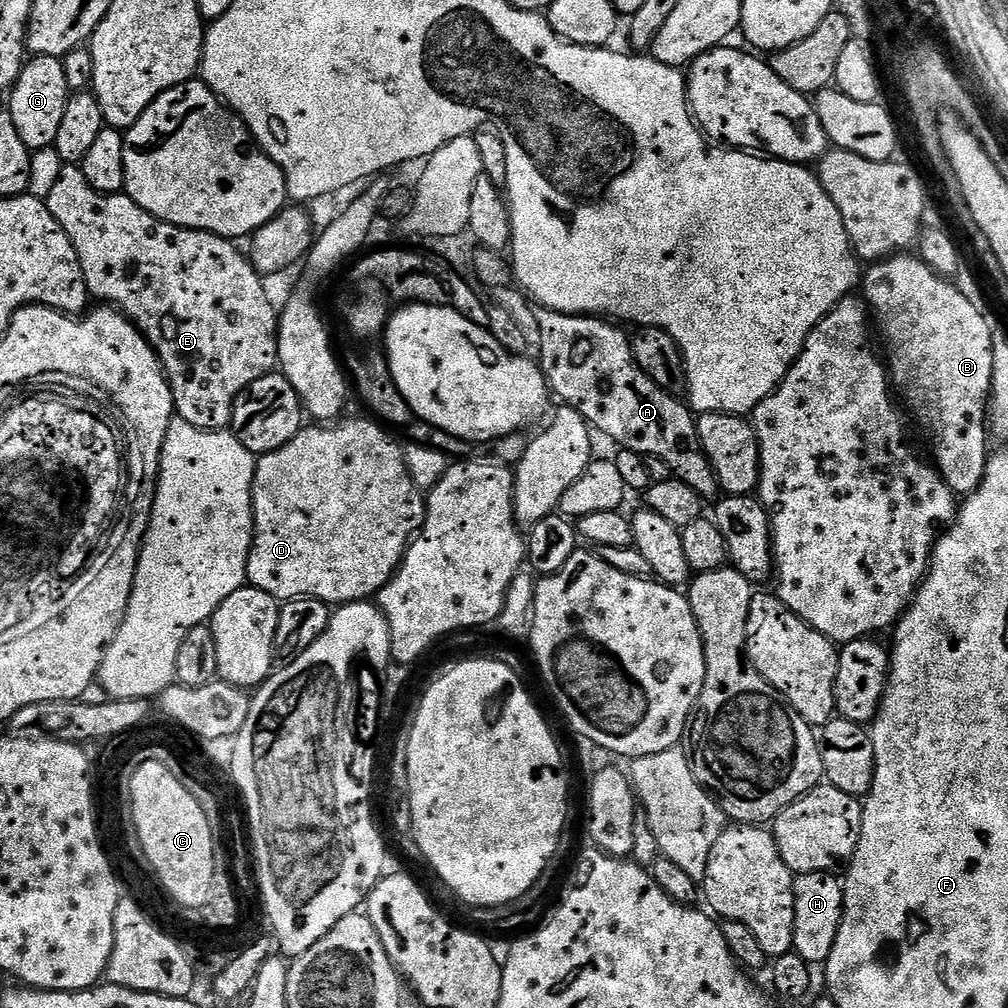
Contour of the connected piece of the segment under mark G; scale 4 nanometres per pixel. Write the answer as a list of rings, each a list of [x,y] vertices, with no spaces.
[[[33,55],[25,63],[19,78],[10,89],[6,111],[14,118],[18,138],[22,138],[22,142],[26,142],[30,150],[51,148],[55,145],[58,130],[62,127],[62,118],[66,115],[69,95],[66,70],[61,57]]]

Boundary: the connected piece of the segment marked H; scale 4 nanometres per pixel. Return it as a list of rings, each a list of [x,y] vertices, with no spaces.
[[[831,872],[802,874],[793,879],[794,886],[794,938],[793,949],[810,966],[827,965],[834,938],[844,913],[844,886],[839,875]]]

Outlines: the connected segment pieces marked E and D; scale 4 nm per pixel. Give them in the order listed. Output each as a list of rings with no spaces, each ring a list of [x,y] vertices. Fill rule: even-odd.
[[[64,166],[62,168],[58,182],[55,183],[46,203],[50,214],[54,214],[54,218],[62,226],[62,230],[66,230],[66,234],[78,254],[89,297],[96,299],[97,296],[100,299],[97,301],[123,312],[158,354],[158,358],[164,367],[164,377],[168,379],[168,385],[172,391],[176,416],[190,422],[190,426],[198,426],[211,432],[227,429],[232,423],[232,405],[236,403],[237,398],[251,384],[258,382],[258,378],[262,378],[273,371],[278,364],[278,308],[272,305],[272,300],[268,297],[267,290],[264,289],[263,282],[265,283],[265,281],[262,279],[261,273],[253,268],[251,259],[245,253],[243,256],[236,249],[237,245],[225,237],[215,236],[212,232],[199,232],[193,228],[179,228],[173,224],[167,224],[166,221],[151,216],[149,212],[142,210],[142,206],[138,206],[126,194],[109,194],[94,190],[94,186],[90,186],[90,182],[86,182],[86,174],[83,167],[80,166]]]
[[[375,419],[344,420],[329,423],[327,426],[314,426],[318,428],[301,427],[300,432],[286,446],[268,452],[259,457],[256,462],[256,473],[252,479],[252,549],[248,555],[247,583],[253,588],[270,594],[276,600],[287,602],[289,600],[320,600],[329,606],[342,604],[359,604],[375,597],[385,586],[392,581],[392,575],[404,559],[404,552],[408,549],[414,534],[424,527],[424,509],[426,496],[416,483],[410,478],[408,467],[404,461],[404,448],[396,445],[387,427],[381,426]]]

